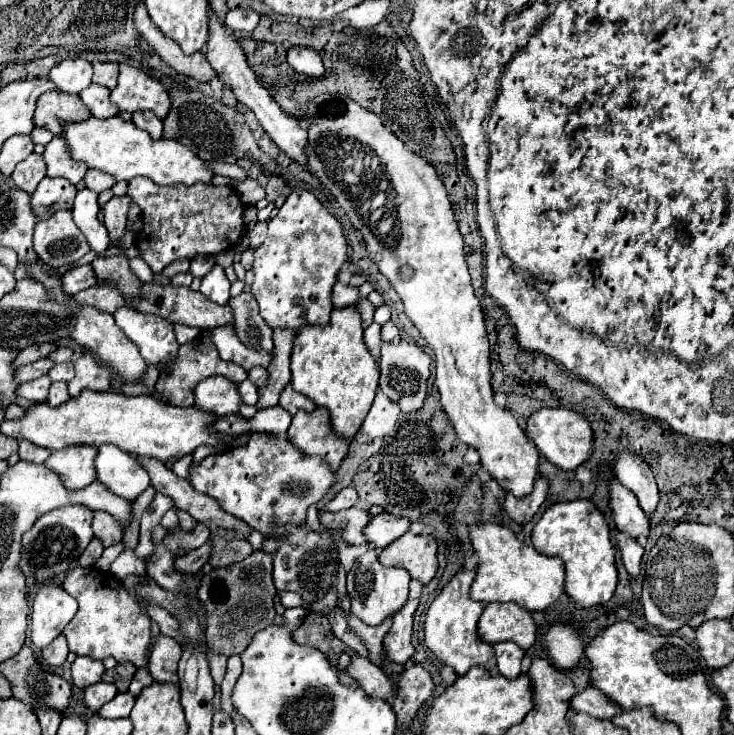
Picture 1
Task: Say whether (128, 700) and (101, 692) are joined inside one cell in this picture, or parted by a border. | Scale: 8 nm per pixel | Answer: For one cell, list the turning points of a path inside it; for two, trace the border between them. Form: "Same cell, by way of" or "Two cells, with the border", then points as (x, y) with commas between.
Two cells, with the border (97, 712), (106, 703), (108, 703), (108, 701), (111, 701), (119, 692)

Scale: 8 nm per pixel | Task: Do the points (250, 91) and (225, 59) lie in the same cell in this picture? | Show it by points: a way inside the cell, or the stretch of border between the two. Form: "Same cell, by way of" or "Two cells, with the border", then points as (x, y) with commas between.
Same cell, by way of (244, 71)

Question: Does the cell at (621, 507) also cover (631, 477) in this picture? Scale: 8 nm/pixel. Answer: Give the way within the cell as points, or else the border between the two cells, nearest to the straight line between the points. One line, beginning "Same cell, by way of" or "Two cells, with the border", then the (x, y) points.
Two cells, with the border (613, 476), (619, 479), (624, 487), (632, 491), (636, 496), (637, 502), (640, 504), (641, 510), (649, 516)

